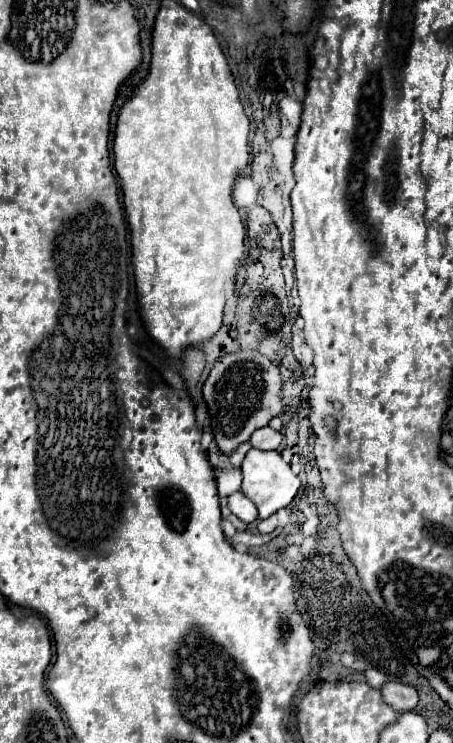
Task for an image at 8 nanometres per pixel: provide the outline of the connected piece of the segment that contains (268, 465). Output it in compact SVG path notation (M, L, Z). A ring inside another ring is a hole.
M250 448L242 462L242 474L244 474L242 492L256 504L256 508L260 512L260 520L272 516L274 512L278 512L284 506L288 506L294 500L296 492L300 490L298 476L290 470L290 466L282 460L280 452L276 452L276 450L264 452L264 450Z

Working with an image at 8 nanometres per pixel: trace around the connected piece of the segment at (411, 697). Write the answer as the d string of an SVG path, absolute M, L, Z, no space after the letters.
M384 682L380 686L380 694L386 704L390 704L396 712L414 710L418 704L418 692L402 682Z

